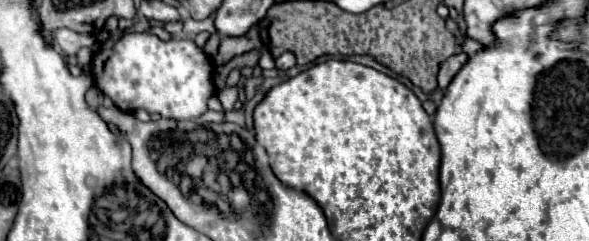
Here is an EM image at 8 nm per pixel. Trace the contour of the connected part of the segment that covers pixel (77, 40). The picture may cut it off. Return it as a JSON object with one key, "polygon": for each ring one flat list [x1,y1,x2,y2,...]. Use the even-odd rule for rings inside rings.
{"polygon":[[56,29,54,41,64,53,76,55,82,47,90,47,94,43,94,37,86,35,86,33,76,33,76,31,70,31,70,29]]}

